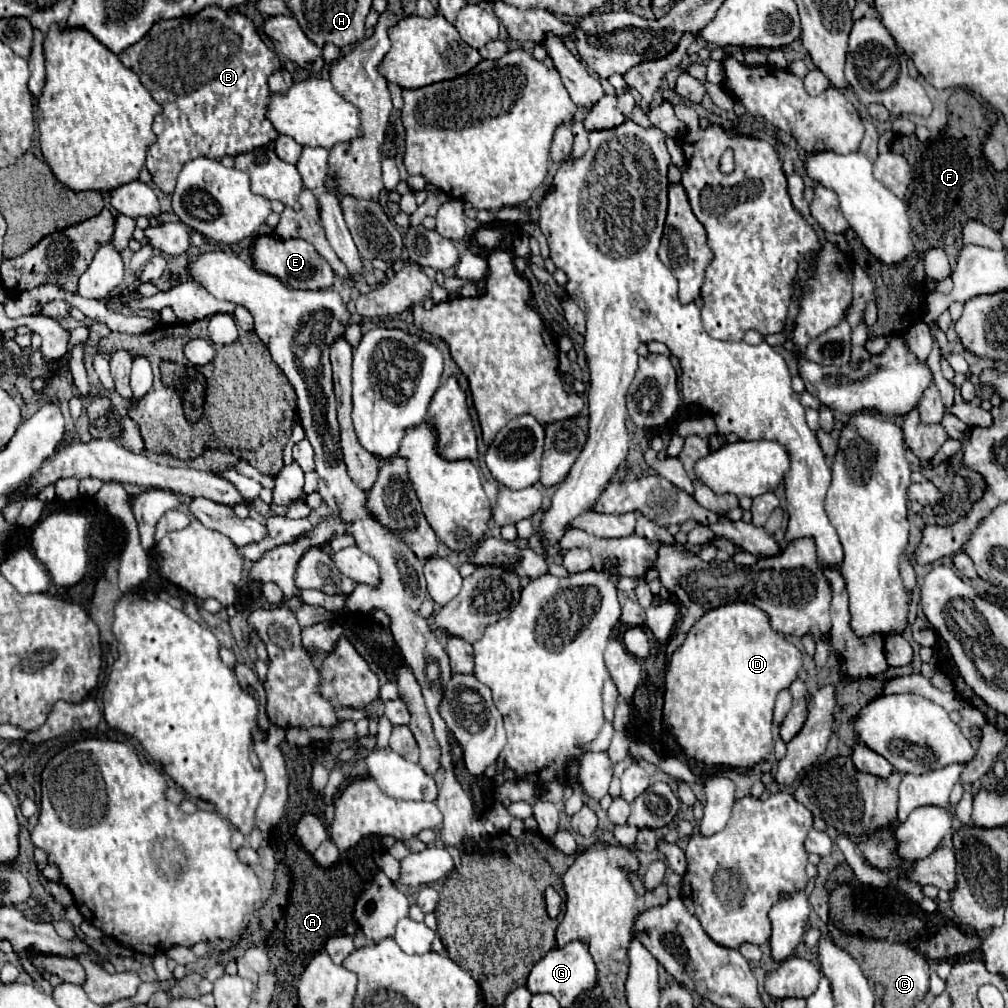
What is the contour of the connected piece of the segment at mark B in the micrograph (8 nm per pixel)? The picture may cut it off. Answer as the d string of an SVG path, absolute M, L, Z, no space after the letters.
M209 6L193 16L161 20L153 24L145 38L125 48L119 58L125 68L139 76L141 84L151 92L153 100L163 106L161 114L154 118L153 132L157 140L147 150L147 170L151 172L157 188L165 194L173 194L177 176L187 162L201 156L209 160L237 156L253 148L267 146L279 136L265 118L265 98L269 98L267 76L273 70L279 70L281 62L279 56L269 46L265 46L253 22L239 12Z

